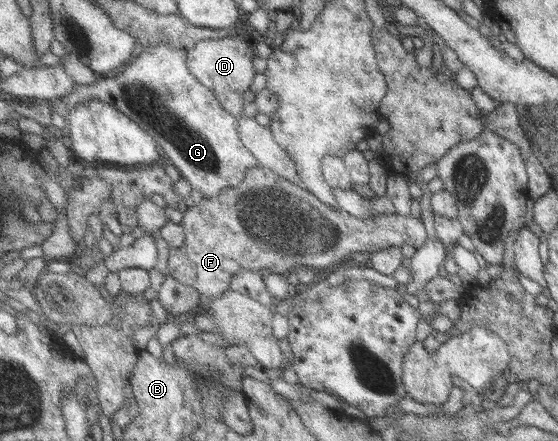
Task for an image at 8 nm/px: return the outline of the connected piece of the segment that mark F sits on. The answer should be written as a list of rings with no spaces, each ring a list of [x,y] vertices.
[[[258,165],[258,167],[253,170],[249,170],[244,181],[239,183],[237,187],[231,187],[227,190],[223,190],[219,195],[209,197],[209,199],[203,197],[199,203],[191,206],[183,215],[184,218],[180,225],[184,228],[186,234],[185,244],[181,247],[170,247],[167,259],[168,275],[173,276],[176,280],[179,280],[179,282],[187,286],[197,289],[199,294],[202,295],[200,307],[203,307],[203,310],[205,311],[207,311],[207,304],[209,304],[209,302],[213,302],[213,298],[217,298],[221,296],[221,294],[225,294],[225,292],[232,289],[233,276],[241,270],[251,270],[256,272],[269,270],[272,273],[288,275],[300,268],[309,267],[325,273],[350,263],[350,257],[359,253],[359,251],[368,251],[369,253],[373,253],[377,250],[383,250],[389,246],[400,248],[405,245],[416,248],[427,239],[424,227],[418,219],[396,214],[377,214],[375,217],[372,217],[372,219],[357,219],[357,217],[353,217],[353,215],[350,215],[347,211],[339,209],[339,207],[333,208],[329,206],[329,204],[323,203],[316,195],[313,195],[312,192],[301,187],[301,185],[291,183],[289,179],[285,179],[284,176],[277,175],[277,172],[271,171],[261,165]]]

